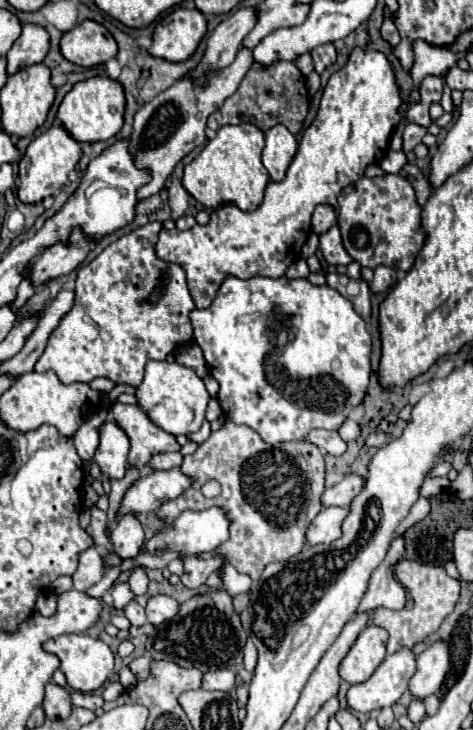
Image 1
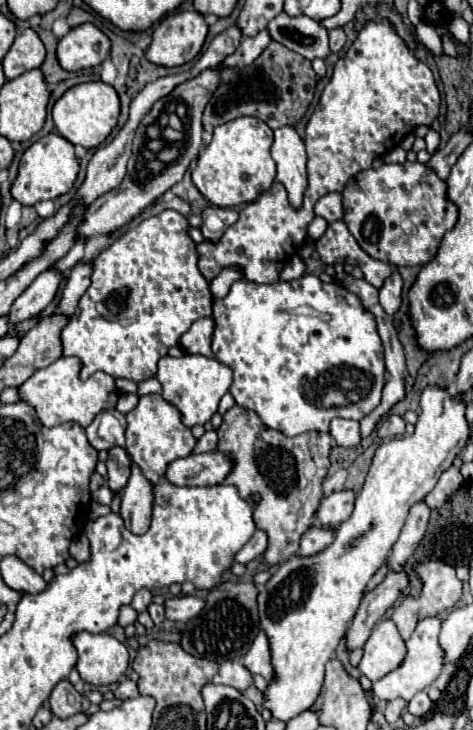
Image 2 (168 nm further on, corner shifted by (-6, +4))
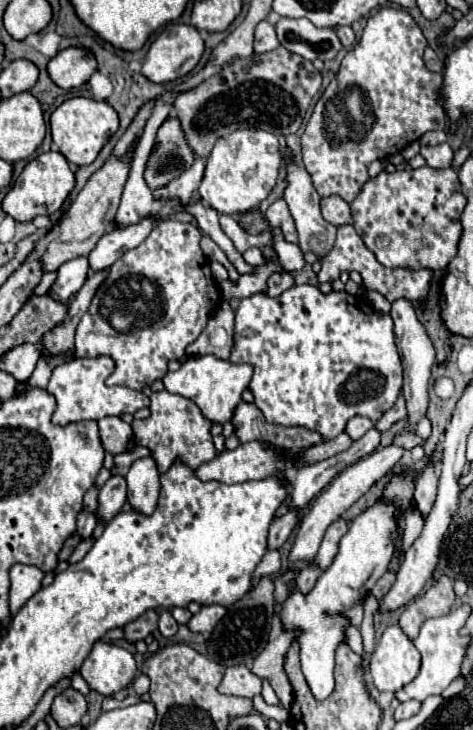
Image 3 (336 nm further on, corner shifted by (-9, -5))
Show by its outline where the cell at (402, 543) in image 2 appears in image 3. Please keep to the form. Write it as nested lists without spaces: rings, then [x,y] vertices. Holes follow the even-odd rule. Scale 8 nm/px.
[[[426,465],[426,469],[420,473],[416,485],[414,485],[414,501],[420,513],[426,517],[432,509],[432,503],[436,499],[436,489],[438,489],[438,467],[436,465]]]

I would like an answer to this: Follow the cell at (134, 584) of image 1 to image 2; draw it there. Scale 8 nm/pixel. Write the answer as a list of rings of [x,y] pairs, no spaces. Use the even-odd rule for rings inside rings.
[[[141,588],[139,592],[135,592],[131,606],[133,606],[137,612],[143,612],[143,610],[147,610],[147,604],[149,604],[149,602],[151,602],[151,592],[149,592],[147,588]]]

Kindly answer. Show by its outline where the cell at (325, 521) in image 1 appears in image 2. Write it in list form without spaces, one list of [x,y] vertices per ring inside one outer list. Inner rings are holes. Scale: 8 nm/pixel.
[[[313,526],[301,536],[301,556],[311,556],[321,552],[325,546],[329,546],[335,540],[335,528],[323,528]]]

